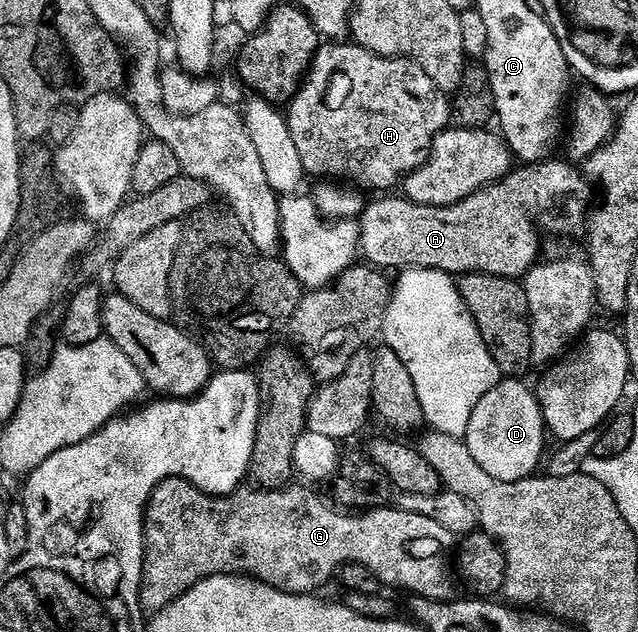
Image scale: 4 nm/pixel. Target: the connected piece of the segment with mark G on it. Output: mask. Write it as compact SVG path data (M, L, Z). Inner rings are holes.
M169 478L166 482L160 482L153 489L153 496L145 507L145 567L141 577L141 609L146 615L156 616L160 610L165 610L175 600L183 597L188 590L195 588L203 580L207 580L216 574L232 574L234 576L248 576L256 581L264 582L267 586L273 586L276 590L282 590L288 594L308 594L317 592L320 586L325 586L333 577L338 577L342 567L351 565L365 565L380 580L382 587L394 586L397 590L406 590L409 594L418 594L429 602L451 602L458 597L457 586L453 583L455 578L455 536L443 528L443 524L435 524L427 516L419 516L415 512L398 510L396 508L374 508L368 512L342 512L340 509L328 506L317 494L309 490L263 490L260 488L242 488L236 494L214 496L204 494L198 486L192 486L186 479Z

